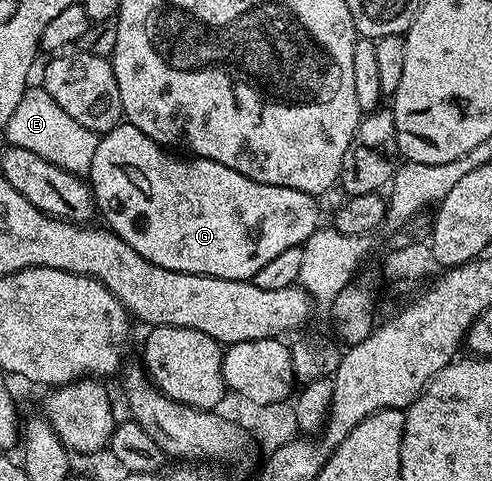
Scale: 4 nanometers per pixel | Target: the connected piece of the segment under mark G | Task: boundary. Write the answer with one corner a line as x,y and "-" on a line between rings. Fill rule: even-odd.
122,121
109,131
107,140
99,142
87,175
96,209
100,217
101,214
105,217
104,225
131,244
139,256
151,260
151,264
159,264
159,268
248,282
274,256
287,252
287,248
304,246
322,225
314,195
256,182
215,160
196,156
172,158
169,154
172,153
160,142
139,132
130,122

